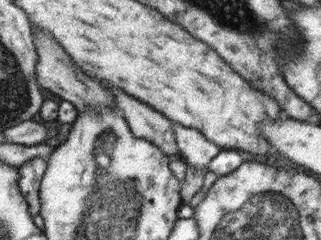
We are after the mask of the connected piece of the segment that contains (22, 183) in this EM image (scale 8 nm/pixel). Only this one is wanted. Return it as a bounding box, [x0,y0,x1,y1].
[16,157,47,215]

